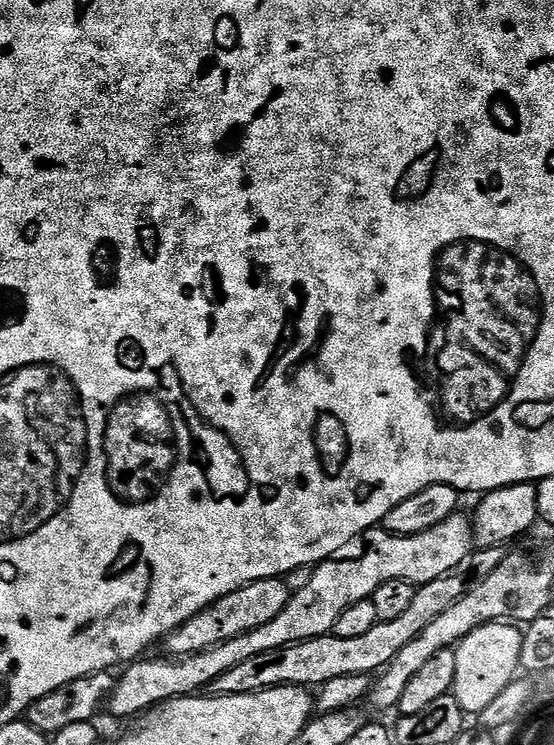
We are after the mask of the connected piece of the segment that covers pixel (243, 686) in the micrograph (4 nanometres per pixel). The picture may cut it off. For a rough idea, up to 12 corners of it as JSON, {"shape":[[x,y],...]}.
{"shape":[[480,548],[397,620],[266,650],[211,685],[241,696],[379,673],[510,555]]}

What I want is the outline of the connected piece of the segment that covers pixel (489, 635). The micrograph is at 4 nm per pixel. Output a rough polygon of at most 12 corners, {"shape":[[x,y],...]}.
{"shape":[[483,624],[455,645],[451,695],[479,714],[521,671],[524,632]]}

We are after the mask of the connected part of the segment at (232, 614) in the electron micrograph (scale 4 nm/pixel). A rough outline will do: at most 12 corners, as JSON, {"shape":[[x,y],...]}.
{"shape":[[280,578],[250,582],[166,638],[175,658],[210,650],[288,605]]}

